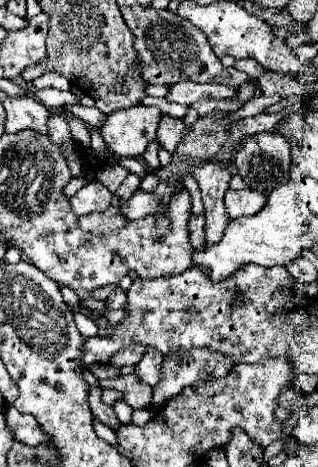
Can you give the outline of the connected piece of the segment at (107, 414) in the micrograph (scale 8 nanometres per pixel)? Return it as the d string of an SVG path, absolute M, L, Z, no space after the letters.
M91 388L91 408L93 408L93 414L95 414L103 424L107 424L107 426L113 428L113 430L119 430L121 422L119 422L117 414L115 414L113 406L103 404L103 400L101 400L101 390L99 390L99 388Z

